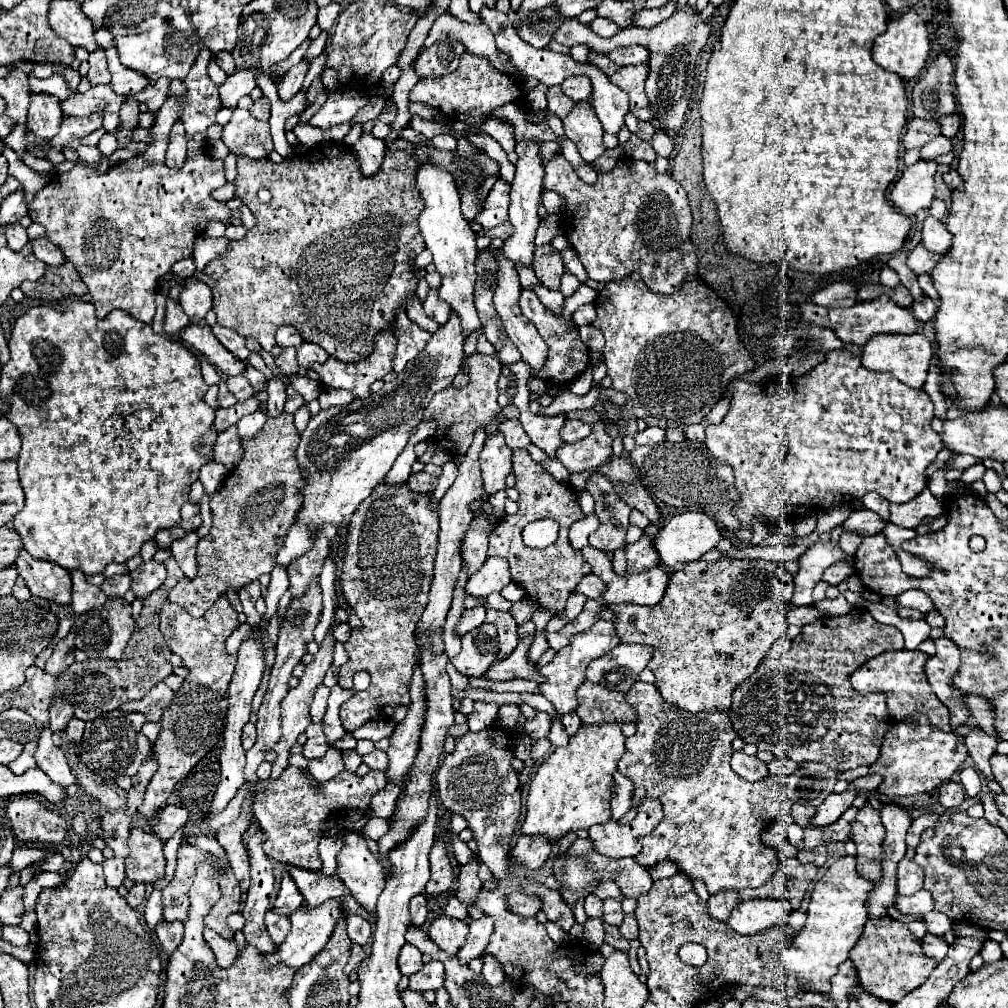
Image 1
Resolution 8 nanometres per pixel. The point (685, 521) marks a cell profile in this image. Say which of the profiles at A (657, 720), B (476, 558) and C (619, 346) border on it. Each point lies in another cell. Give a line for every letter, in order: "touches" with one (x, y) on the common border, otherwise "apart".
A: apart
B: apart
C: apart

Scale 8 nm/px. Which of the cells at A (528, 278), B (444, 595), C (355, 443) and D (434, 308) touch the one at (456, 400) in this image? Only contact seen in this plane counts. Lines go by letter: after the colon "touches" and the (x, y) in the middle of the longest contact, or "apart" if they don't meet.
A: apart
B: touches (472, 440)
C: touches (433, 398)
D: apart

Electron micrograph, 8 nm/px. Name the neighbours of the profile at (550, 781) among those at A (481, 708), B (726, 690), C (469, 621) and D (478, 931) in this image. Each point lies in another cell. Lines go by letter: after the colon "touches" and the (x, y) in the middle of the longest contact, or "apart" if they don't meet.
A: apart
B: apart
C: apart
D: apart

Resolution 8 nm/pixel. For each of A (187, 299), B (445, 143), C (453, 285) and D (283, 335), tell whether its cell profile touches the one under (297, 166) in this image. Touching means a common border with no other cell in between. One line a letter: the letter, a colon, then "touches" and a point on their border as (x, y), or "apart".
A: touches (212, 296)
B: touches (444, 149)
C: touches (421, 196)
D: touches (290, 326)

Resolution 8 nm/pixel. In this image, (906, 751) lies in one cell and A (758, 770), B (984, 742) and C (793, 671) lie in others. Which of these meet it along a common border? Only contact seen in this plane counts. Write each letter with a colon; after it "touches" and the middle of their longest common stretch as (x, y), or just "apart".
A: apart
B: touches (965, 745)
C: touches (881, 745)

